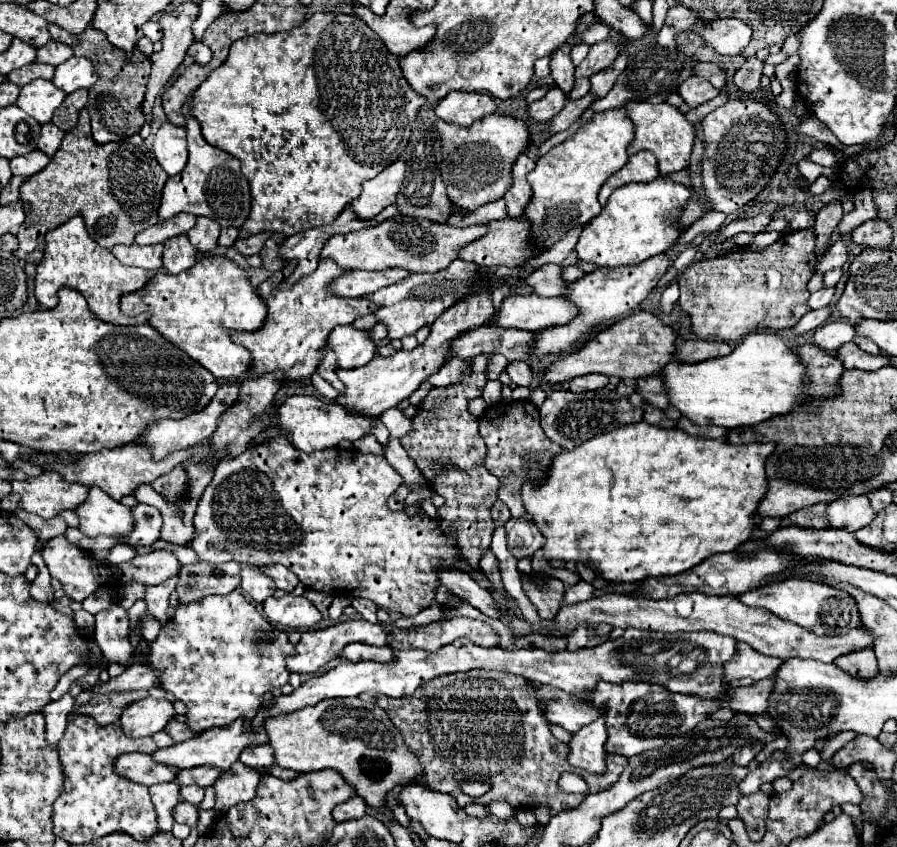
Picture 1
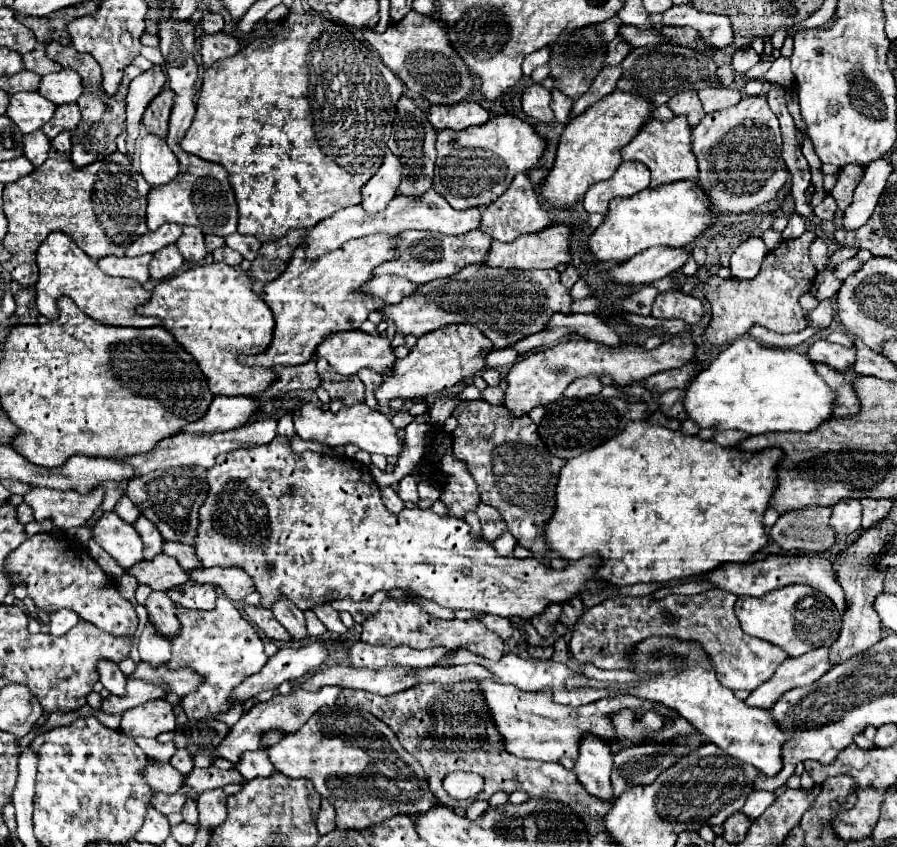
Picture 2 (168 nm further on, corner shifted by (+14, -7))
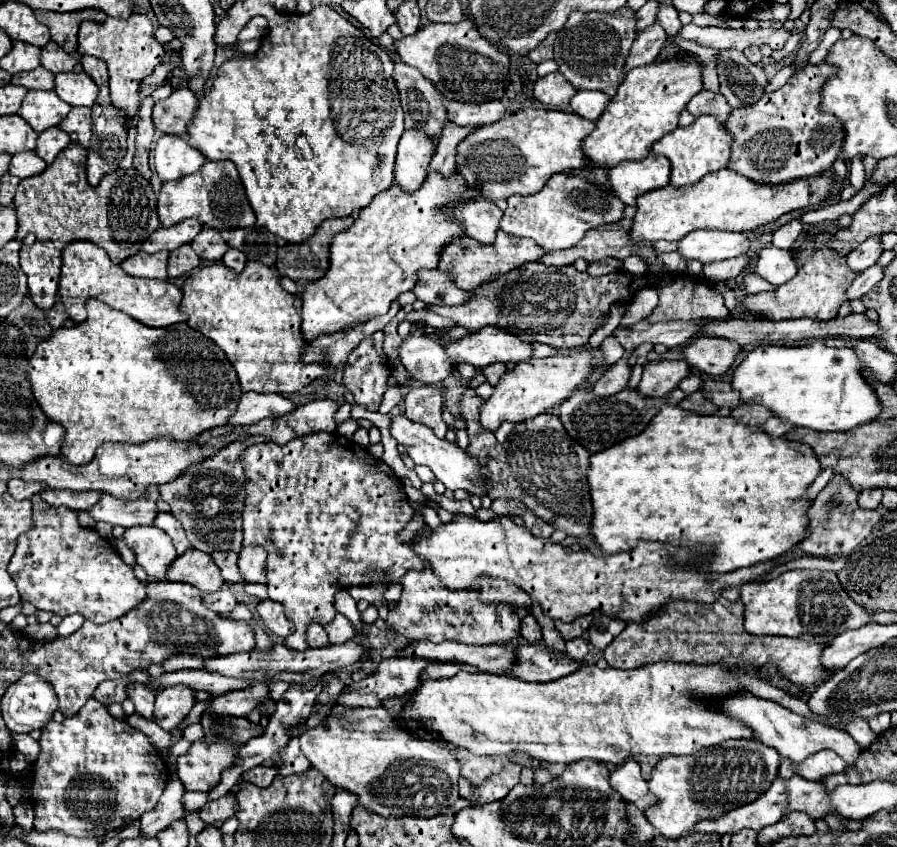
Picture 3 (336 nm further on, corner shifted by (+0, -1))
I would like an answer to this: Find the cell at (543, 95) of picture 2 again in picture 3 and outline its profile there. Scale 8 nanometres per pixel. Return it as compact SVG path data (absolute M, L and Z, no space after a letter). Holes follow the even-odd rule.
M553 72L553 74L547 74L543 78L539 78L535 82L535 88L533 88L533 94L539 102L555 108L555 110L567 110L569 108L569 100L573 98L577 90L559 74L559 72Z

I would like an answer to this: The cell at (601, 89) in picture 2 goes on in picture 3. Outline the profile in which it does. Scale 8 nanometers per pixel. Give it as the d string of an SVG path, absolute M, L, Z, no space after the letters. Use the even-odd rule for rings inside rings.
M657 22L653 26L649 26L649 30L639 32L635 42L633 42L633 48L631 48L629 56L627 56L625 72L633 70L637 66L651 64L665 44L667 44L667 34Z

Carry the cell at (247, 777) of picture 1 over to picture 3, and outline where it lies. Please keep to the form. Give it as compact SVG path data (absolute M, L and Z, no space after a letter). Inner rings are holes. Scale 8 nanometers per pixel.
M227 792L225 796L217 798L217 800L211 800L207 802L199 816L203 818L205 824L213 824L213 826L221 826L221 822L225 822L227 818L235 816L239 810L239 802L237 802L237 794L235 792Z

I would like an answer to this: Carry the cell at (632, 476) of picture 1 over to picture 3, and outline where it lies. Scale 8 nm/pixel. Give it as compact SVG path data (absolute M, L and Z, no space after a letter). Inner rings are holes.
M665 404L651 418L645 432L591 454L587 480L593 520L589 530L605 554L629 550L637 540L659 540L677 548L705 548L709 558L699 568L705 574L727 574L773 560L801 542L809 522L807 508L811 506L805 488L819 472L821 466L807 444L771 438L763 430L749 430L731 416L697 416Z

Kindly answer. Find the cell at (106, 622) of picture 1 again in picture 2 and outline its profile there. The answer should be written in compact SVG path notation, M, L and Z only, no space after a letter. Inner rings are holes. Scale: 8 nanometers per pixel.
M103 660L103 662L99 662L97 670L99 670L99 680L101 680L101 684L103 684L113 696L125 696L125 694L127 694L127 692L125 692L125 676L123 676L123 672L119 670L117 664L111 664L109 660Z

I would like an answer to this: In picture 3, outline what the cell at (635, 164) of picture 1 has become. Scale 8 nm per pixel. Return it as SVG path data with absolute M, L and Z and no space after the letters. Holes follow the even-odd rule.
M649 154L639 162L623 162L623 166L615 166L615 170L609 170L607 178L615 196L623 204L633 206L639 194L667 186L669 174L671 164L667 158Z

